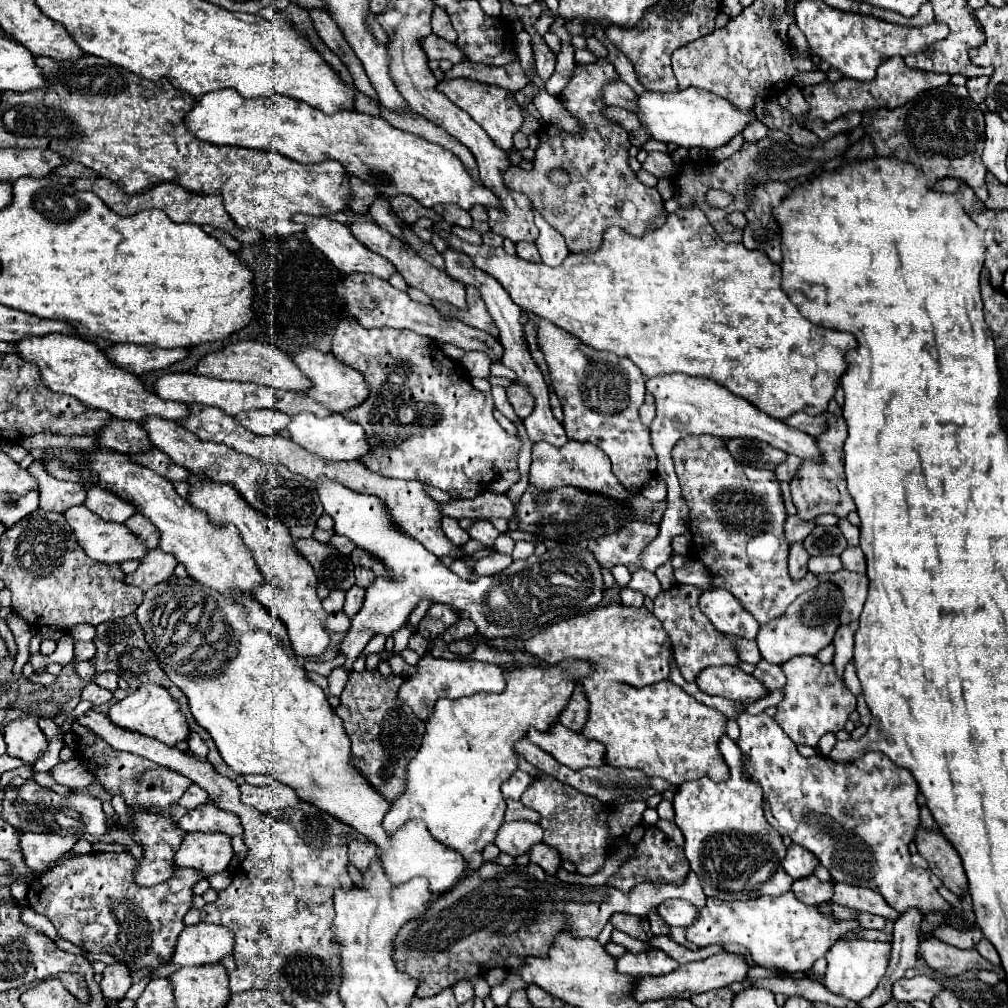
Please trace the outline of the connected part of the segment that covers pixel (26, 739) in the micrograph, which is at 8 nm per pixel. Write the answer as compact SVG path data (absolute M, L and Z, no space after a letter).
M32 715L8 723L4 727L4 739L8 745L6 753L22 759L26 765L34 765L48 747L48 741L38 727L38 719Z

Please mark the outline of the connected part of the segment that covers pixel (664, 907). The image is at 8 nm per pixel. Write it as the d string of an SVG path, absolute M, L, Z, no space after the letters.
M668 899L658 905L658 911L670 927L688 927L688 923L698 919L698 909L682 899Z

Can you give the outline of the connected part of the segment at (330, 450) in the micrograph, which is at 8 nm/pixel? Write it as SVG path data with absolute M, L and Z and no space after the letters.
M300 413L292 417L292 423L288 425L288 433L292 441L296 441L300 447L328 461L356 461L370 451L370 445L366 443L366 433L362 431L362 427L346 419L344 415L328 415L324 419L318 419L312 413Z

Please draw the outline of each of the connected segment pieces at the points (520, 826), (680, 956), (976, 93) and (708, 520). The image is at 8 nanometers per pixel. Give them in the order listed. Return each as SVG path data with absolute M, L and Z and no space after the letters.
M528 821L502 823L494 843L502 853L518 857L528 853L530 847L542 843L542 827L538 823L528 823Z
M658 935L658 937L648 939L648 945L650 945L650 947L656 947L656 949L662 949L664 953L668 953L670 957L674 957L674 959L676 959L678 963L682 963L682 965L684 965L684 963L688 963L688 961L706 959L710 955L722 951L722 947L716 944L698 949L697 951L690 951L690 949L686 949L686 947L678 945L676 941L672 941L670 937L664 937L664 935Z
M988 77L968 79L966 87L968 87L970 97L972 97L976 103L984 103L984 99L986 99L986 85L988 85Z
M714 435L684 437L672 449L672 461L680 479L682 497L690 509L688 531L692 535L692 555L708 569L712 587L728 589L742 601L744 609L764 625L780 617L802 591L810 589L810 579L816 579L818 584L830 581L844 593L840 623L848 625L850 621L858 621L868 593L866 575L846 569L830 575L808 575L802 581L794 581L788 575L788 541L784 537L786 511L780 483L772 471L748 465L744 473L744 467L728 453L726 441Z

